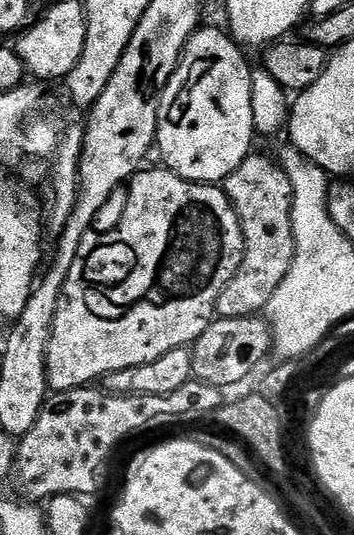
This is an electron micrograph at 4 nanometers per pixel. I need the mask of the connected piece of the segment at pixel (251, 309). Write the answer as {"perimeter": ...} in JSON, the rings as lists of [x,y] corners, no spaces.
{"perimeter":[[[251,155],[244,159],[244,163],[240,163],[240,167],[236,167],[236,171],[230,173],[224,182],[224,188],[242,228],[244,255],[236,275],[232,275],[232,279],[224,287],[224,291],[220,291],[214,304],[214,311],[218,317],[227,317],[228,319],[257,317],[265,310],[272,295],[276,295],[276,287],[280,287],[280,283],[284,283],[284,275],[288,275],[288,267],[292,267],[294,258],[293,185],[277,160],[269,161],[266,157]]]}

